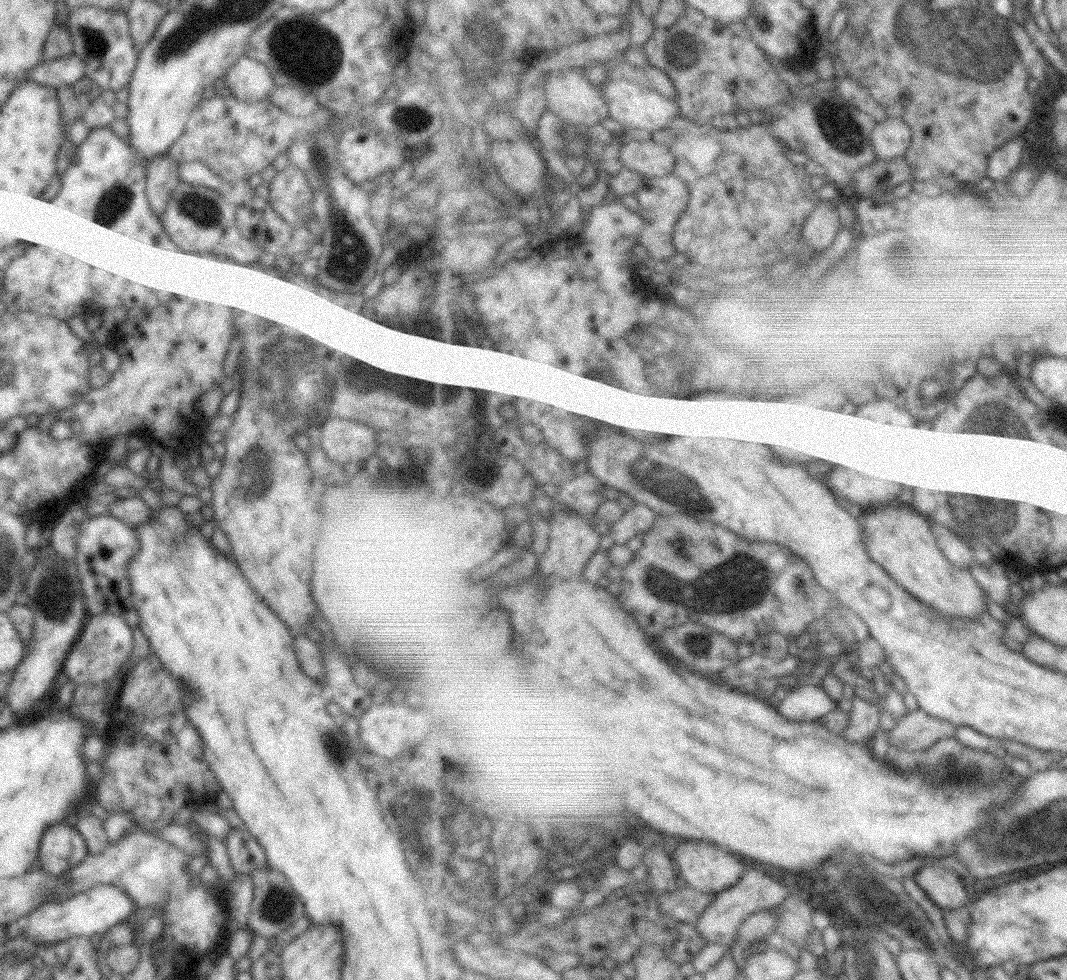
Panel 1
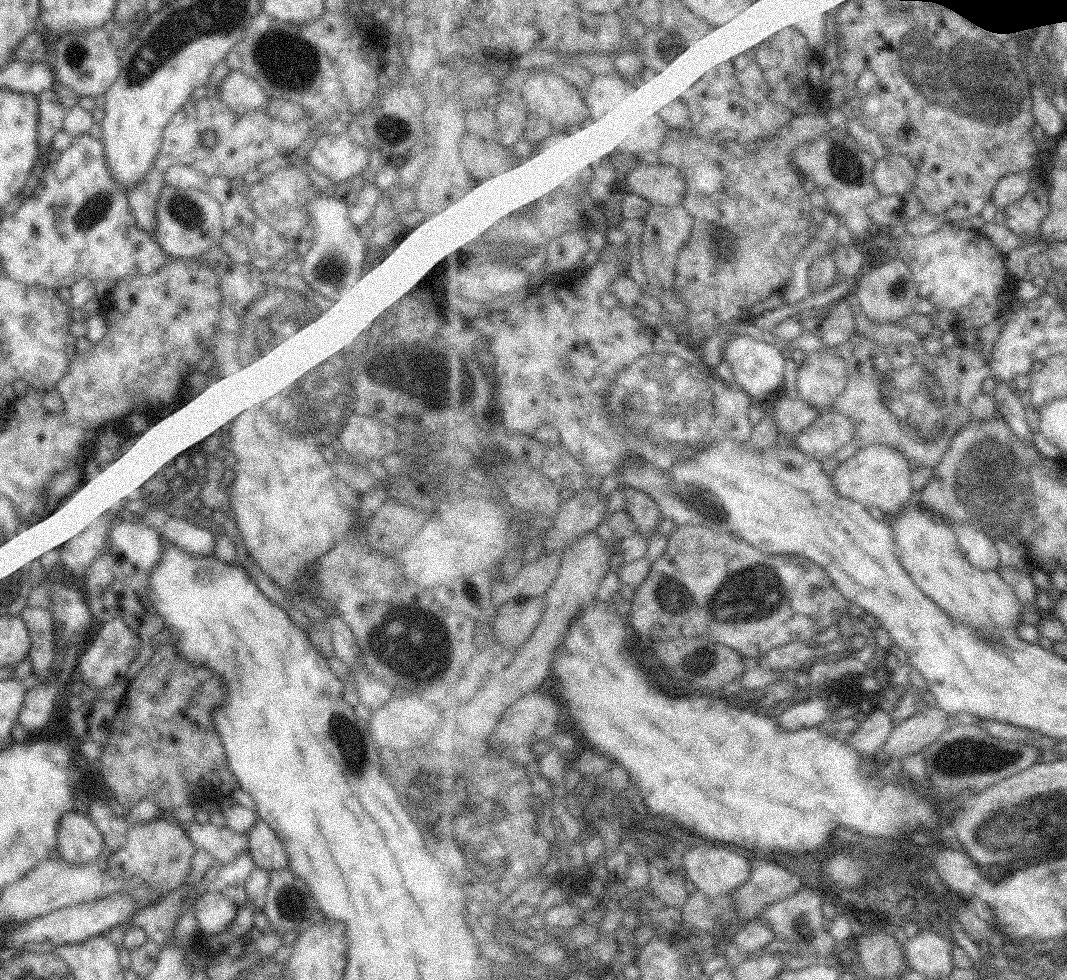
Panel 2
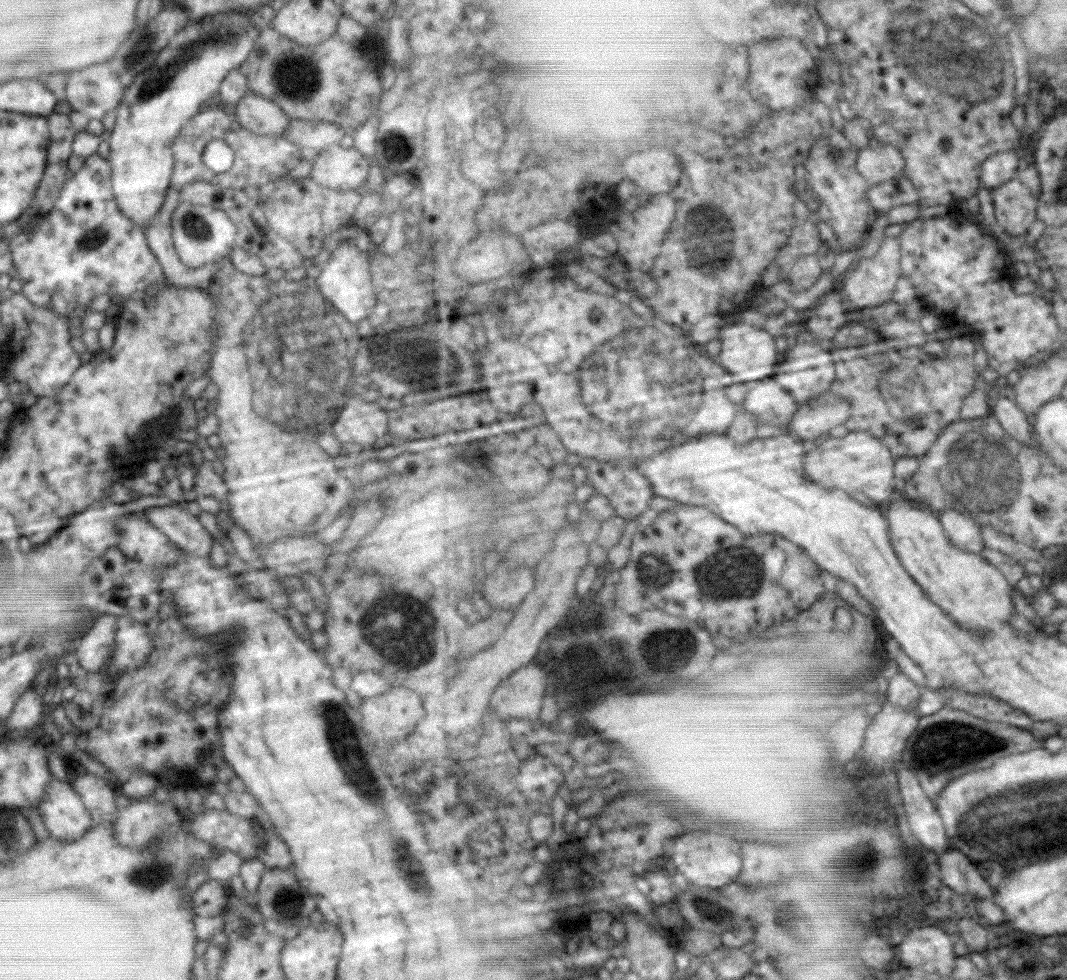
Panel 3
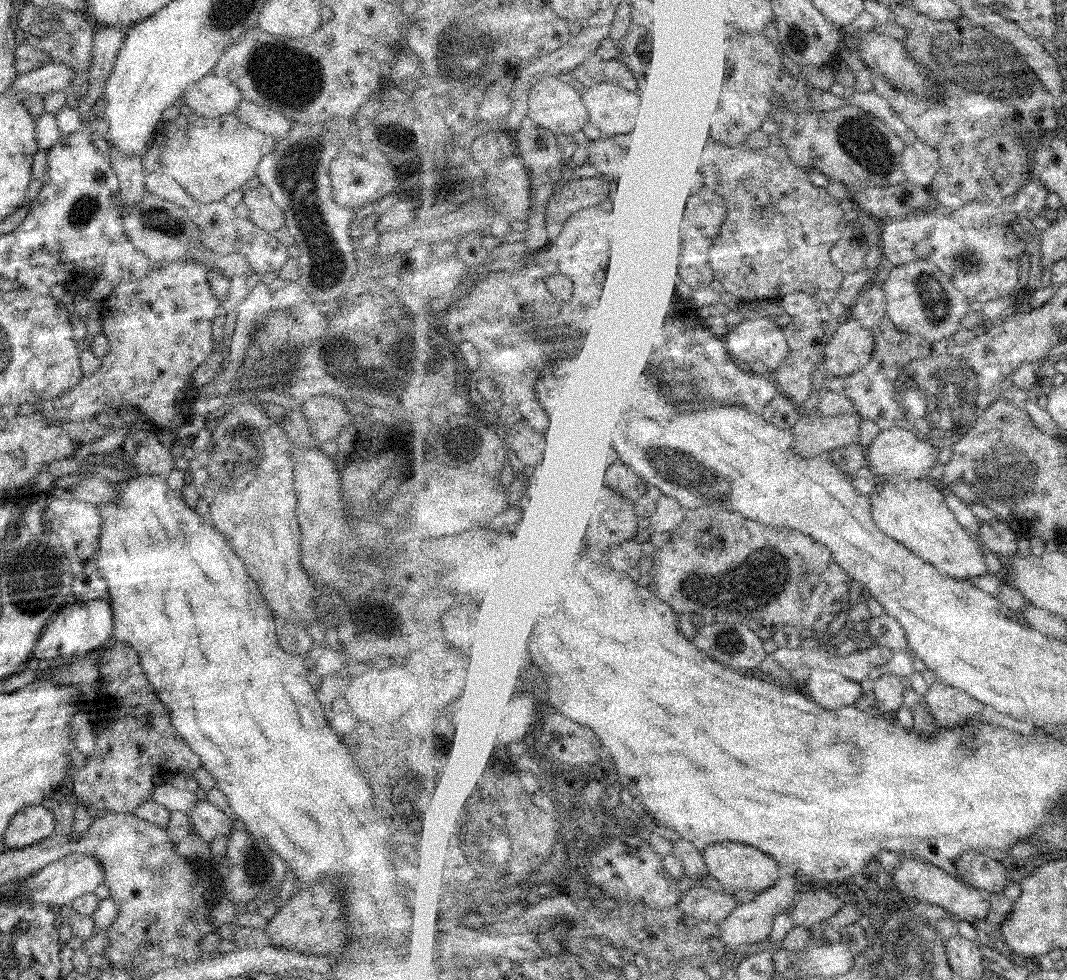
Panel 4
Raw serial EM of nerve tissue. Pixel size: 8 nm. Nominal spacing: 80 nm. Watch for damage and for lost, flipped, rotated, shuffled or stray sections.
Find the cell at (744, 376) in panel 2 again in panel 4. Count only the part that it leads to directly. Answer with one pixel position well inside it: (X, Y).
(757, 340)

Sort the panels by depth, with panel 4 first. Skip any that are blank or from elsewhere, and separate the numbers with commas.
4, 1, 2, 3

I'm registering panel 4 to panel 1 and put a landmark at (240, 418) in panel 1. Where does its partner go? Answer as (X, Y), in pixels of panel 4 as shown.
(225, 398)

